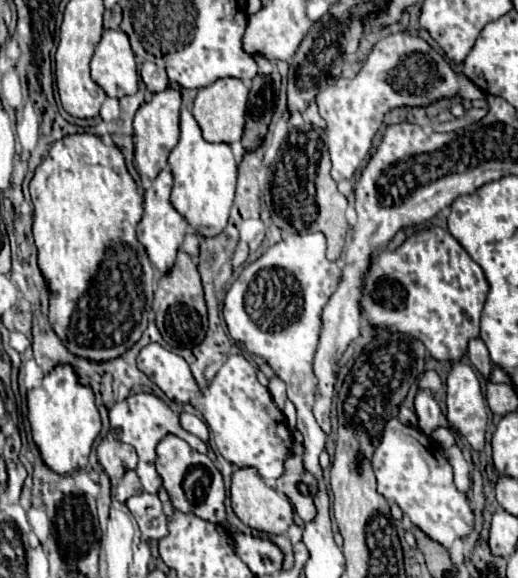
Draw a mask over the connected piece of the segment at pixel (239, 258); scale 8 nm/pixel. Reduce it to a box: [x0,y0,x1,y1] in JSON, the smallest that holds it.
[232,241,248,267]

